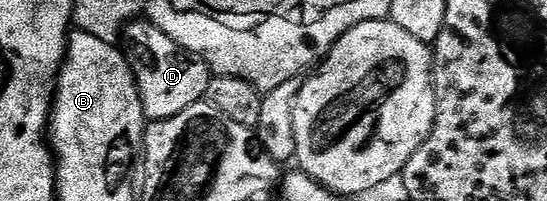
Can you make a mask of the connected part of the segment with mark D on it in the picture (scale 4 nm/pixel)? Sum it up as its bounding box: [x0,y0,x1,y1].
[124,17,212,120]

